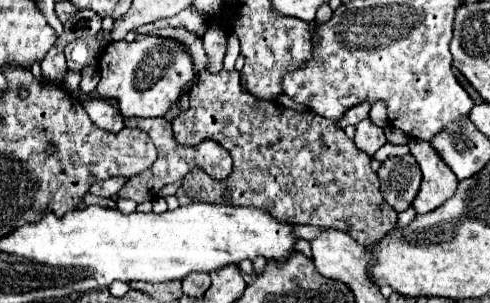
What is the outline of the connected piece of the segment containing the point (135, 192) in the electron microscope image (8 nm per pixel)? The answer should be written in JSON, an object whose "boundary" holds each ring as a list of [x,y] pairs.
{"boundary":[[[125,118],[125,127],[138,128],[148,133],[152,142],[156,144],[156,150],[158,150],[158,160],[154,162],[152,168],[144,170],[142,174],[138,176],[132,176],[126,180],[124,188],[118,192],[120,198],[132,198],[136,202],[146,202],[146,200],[152,200],[158,196],[158,190],[166,184],[172,184],[176,180],[182,180],[182,176],[186,176],[190,170],[194,168],[202,168],[210,178],[228,178],[228,174],[232,172],[232,158],[228,151],[222,148],[218,142],[212,142],[212,140],[204,140],[202,144],[198,146],[180,146],[176,144],[174,140],[174,134],[172,128],[170,128],[170,122],[166,118]]]}

